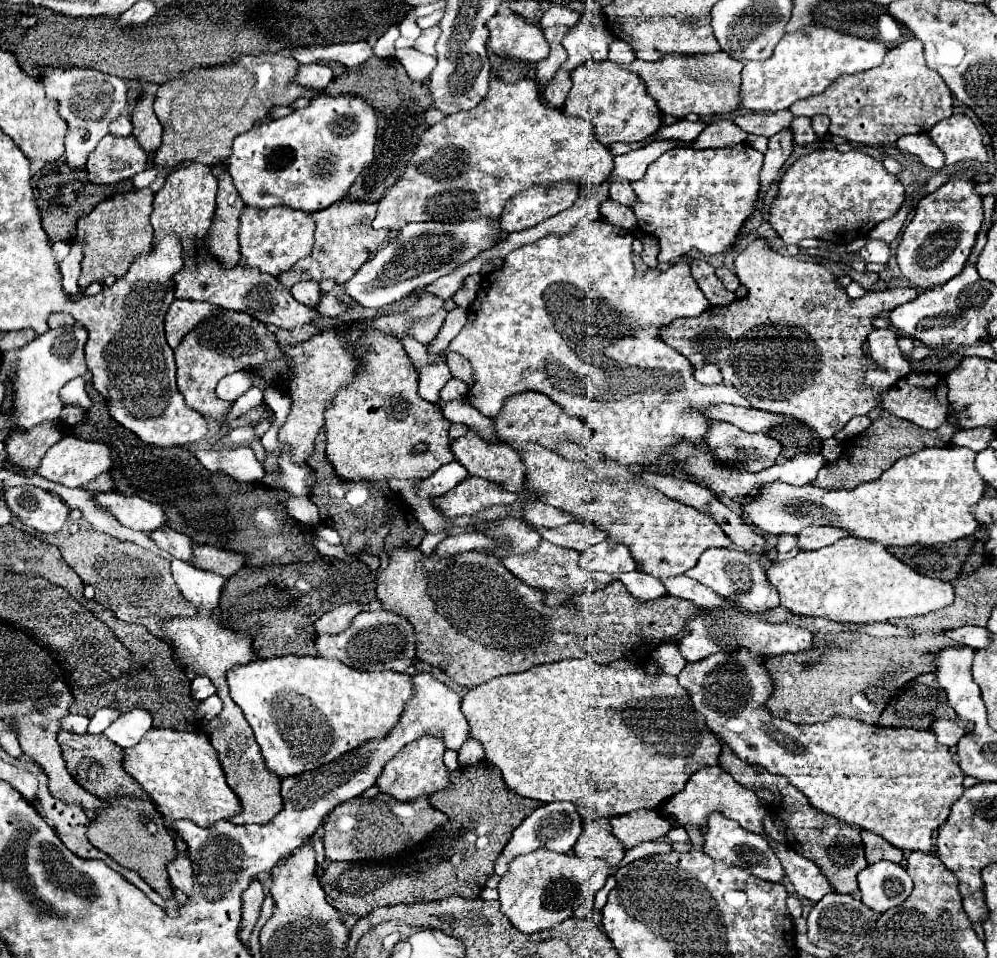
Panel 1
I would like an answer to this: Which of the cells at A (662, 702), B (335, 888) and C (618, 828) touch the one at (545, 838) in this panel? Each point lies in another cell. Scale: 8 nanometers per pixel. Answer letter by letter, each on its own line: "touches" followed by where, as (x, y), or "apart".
A: touches (565, 801)
B: touches (511, 835)
C: apart

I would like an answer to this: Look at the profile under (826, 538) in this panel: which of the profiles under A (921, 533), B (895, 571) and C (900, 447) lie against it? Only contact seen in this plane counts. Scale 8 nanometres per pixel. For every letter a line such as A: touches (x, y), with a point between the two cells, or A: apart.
A: touches (823, 525)
B: touches (826, 545)
C: apart

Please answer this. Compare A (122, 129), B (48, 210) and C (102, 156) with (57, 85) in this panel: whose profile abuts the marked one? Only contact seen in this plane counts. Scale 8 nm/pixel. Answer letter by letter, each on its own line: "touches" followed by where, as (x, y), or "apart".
A: touches (113, 120)
B: touches (70, 165)
C: touches (94, 148)

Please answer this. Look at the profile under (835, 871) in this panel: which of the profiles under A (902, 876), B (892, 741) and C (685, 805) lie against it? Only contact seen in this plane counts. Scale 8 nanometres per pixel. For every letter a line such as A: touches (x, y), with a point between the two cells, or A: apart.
A: touches (856, 877)
B: touches (793, 785)
C: touches (736, 780)

